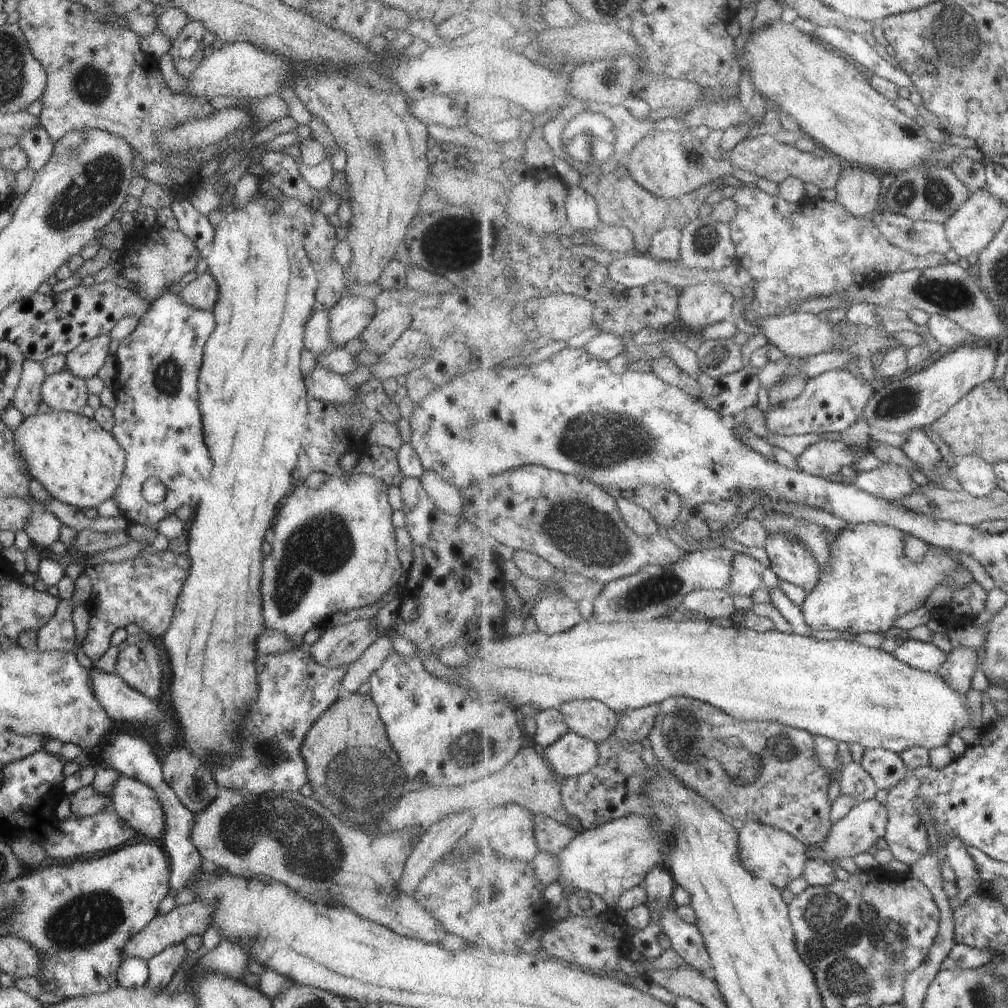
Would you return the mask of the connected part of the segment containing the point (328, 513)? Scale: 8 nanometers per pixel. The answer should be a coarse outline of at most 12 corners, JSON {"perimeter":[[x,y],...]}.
{"perimeter":[[294,486],[261,614],[298,649],[404,573],[387,486]]}

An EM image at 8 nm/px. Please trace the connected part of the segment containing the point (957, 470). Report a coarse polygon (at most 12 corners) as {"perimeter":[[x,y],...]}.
{"perimeter":[[980,455],[955,457],[951,472],[964,491],[985,497],[998,488],[994,466]]}

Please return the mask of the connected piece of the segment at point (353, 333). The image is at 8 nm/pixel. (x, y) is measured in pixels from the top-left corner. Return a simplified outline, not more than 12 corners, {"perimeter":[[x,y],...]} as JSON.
{"perimeter":[[344,295],[328,311],[337,347],[358,337],[374,300]]}

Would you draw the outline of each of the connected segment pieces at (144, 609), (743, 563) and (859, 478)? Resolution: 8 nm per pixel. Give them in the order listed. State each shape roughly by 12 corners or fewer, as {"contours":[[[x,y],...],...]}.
{"contours":[[[169,550],[84,568],[95,615],[82,652],[112,632],[169,626],[189,556]],[[751,554],[733,556],[727,592],[752,597],[766,588],[766,567]],[[897,464],[859,472],[851,484],[893,502],[917,486],[911,471]]]}

